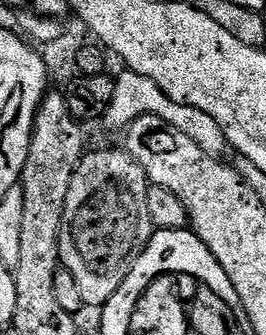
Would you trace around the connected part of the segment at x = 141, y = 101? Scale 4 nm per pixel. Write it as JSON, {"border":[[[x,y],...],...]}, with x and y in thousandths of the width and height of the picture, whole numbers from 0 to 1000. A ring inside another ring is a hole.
{"border":[[[489,203],[466,206],[466,212],[451,224],[436,224],[425,299],[414,304],[410,322],[387,334],[387,352],[417,385],[466,391],[523,352],[538,352],[553,340],[579,340],[617,367],[654,376],[662,388],[688,391],[718,415],[741,418],[774,451],[805,460],[838,454],[831,448],[853,424],[842,400],[850,391],[835,367],[823,367],[808,349],[726,322],[718,313],[658,301],[583,239],[530,227],[526,218]]]}

